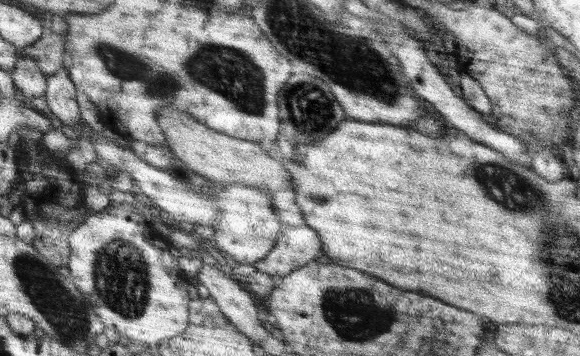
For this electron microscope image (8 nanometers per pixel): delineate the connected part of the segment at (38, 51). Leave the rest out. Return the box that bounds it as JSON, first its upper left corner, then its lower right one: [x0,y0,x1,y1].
[17,33,65,75]

